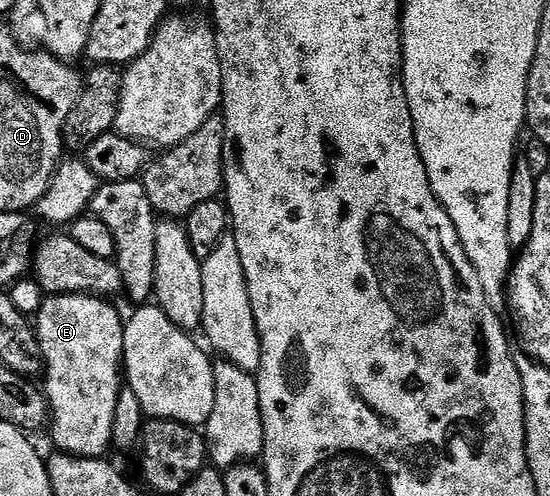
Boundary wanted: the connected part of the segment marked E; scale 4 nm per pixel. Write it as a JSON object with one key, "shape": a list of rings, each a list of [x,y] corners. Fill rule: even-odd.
{"shape":[[[87,294],[87,295],[54,295],[52,297],[46,298],[44,301],[46,303],[42,305],[41,312],[39,312],[37,315],[37,323],[36,323],[36,319],[35,319],[35,330],[37,333],[37,344],[41,347],[40,357],[41,357],[41,361],[43,364],[43,380],[45,379],[45,387],[44,387],[44,383],[43,383],[43,394],[44,394],[45,398],[48,399],[48,401],[49,401],[49,409],[51,412],[52,426],[54,426],[54,425],[57,426],[57,428],[55,428],[53,431],[53,443],[55,446],[57,446],[54,448],[56,448],[56,450],[58,452],[64,453],[66,455],[77,455],[81,459],[102,458],[102,456],[104,456],[106,454],[104,451],[107,449],[110,450],[111,444],[113,442],[113,422],[115,421],[115,405],[117,404],[117,397],[123,389],[123,379],[122,379],[123,352],[125,349],[125,329],[123,326],[123,315],[122,315],[122,319],[121,319],[120,313],[117,312],[116,309],[113,308],[111,304],[109,304],[112,302],[106,301],[104,298],[98,297],[96,295],[91,295],[91,294]]]}

